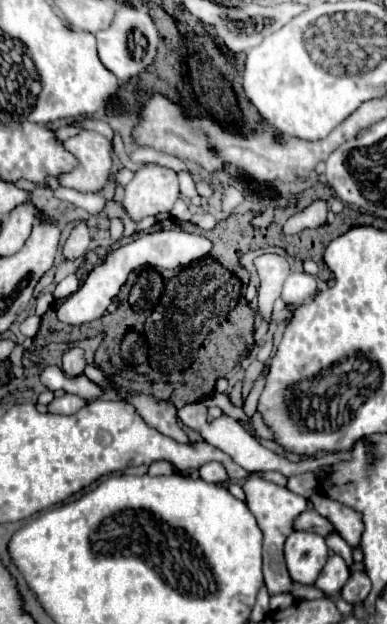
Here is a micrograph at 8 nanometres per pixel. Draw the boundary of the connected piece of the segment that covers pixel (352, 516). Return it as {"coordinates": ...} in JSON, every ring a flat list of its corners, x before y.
{"coordinates":[[314,494,310,498,310,502,314,504,314,510,318,514,322,514,324,518,328,518,336,532,352,546,356,548,360,544,360,538,362,538,362,532,364,532,364,522,362,522,362,514,340,504,340,502,334,502,330,498,324,498,320,494]]}

